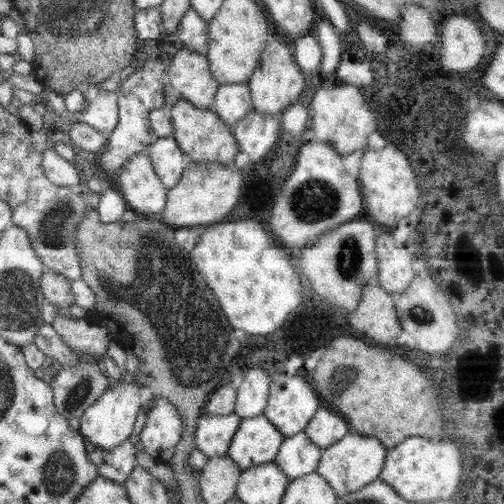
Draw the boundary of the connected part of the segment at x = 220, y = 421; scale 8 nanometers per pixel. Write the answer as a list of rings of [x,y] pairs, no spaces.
[[[235,413],[207,414],[198,418],[198,424],[195,426],[195,448],[207,458],[225,454],[241,420]]]

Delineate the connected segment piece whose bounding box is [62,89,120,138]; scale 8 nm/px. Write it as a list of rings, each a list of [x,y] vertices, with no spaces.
[[[101,90],[91,94],[88,105],[80,113],[69,113],[62,117],[66,126],[71,123],[85,122],[99,132],[110,137],[120,120],[120,108],[118,103],[118,91]]]

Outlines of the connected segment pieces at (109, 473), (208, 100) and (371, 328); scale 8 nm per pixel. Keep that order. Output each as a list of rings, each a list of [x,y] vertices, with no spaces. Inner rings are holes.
[[[86,440],[87,453],[89,458],[99,469],[99,474],[124,484],[138,466],[137,452],[138,447],[133,441],[125,441],[122,445],[113,450],[105,450],[103,447]]]
[[[179,49],[169,66],[169,82],[179,98],[191,101],[195,107],[213,110],[219,84],[211,77],[206,55]]]
[[[369,283],[363,286],[355,310],[347,314],[347,322],[375,344],[393,344],[402,331],[393,304],[391,295],[381,285]]]

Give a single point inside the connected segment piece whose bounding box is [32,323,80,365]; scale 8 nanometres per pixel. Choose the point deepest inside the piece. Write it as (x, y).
(48, 340)

